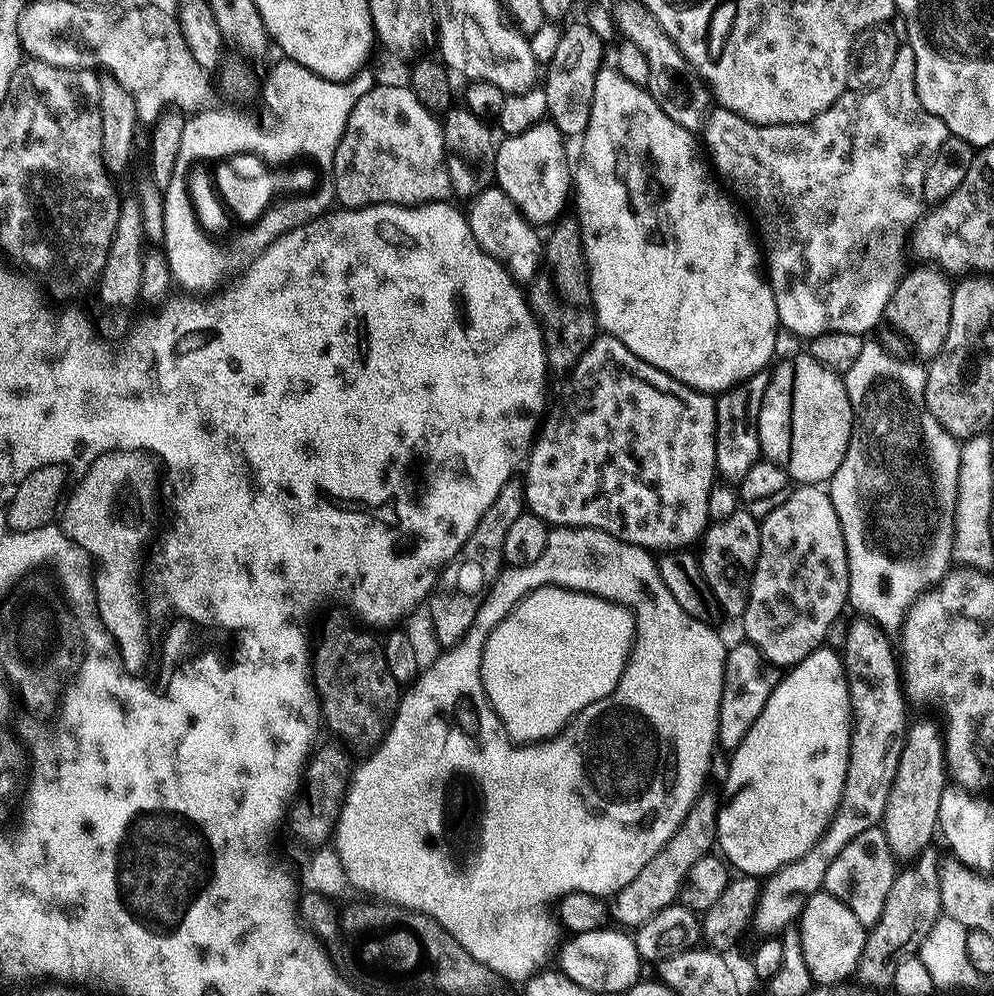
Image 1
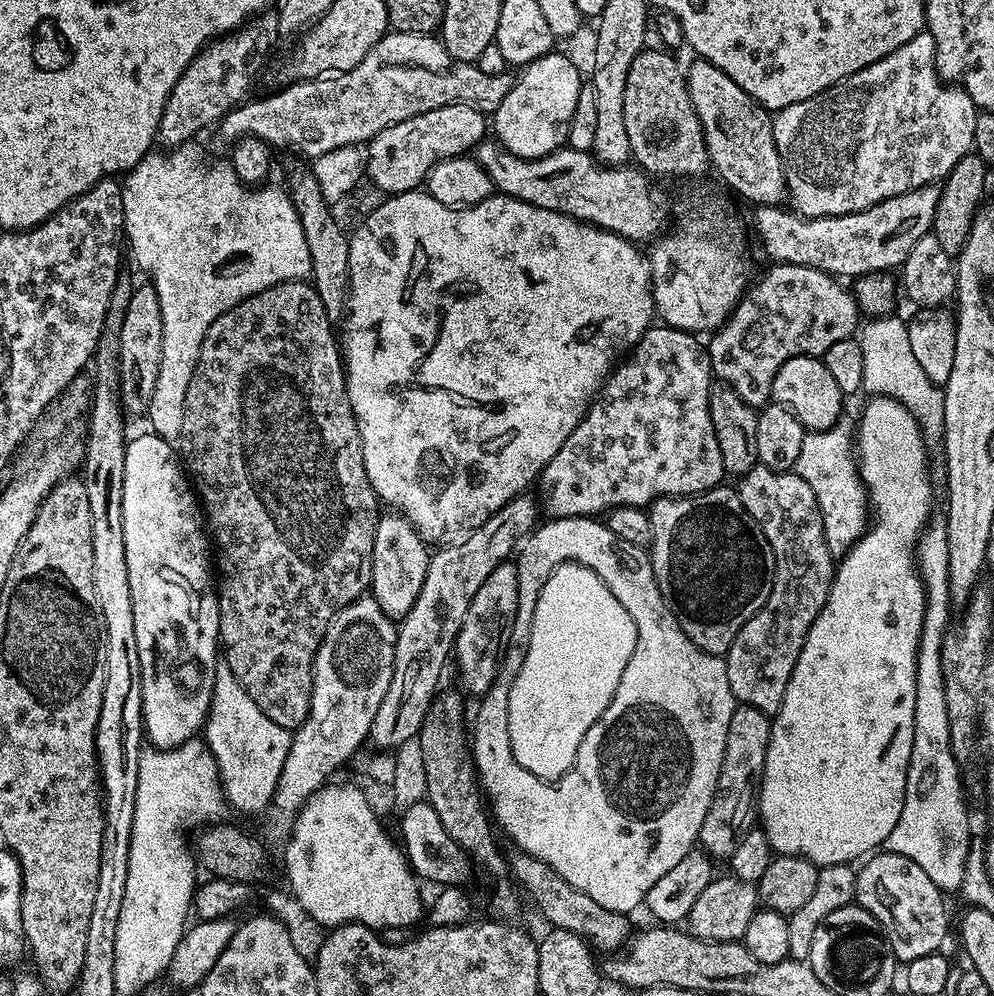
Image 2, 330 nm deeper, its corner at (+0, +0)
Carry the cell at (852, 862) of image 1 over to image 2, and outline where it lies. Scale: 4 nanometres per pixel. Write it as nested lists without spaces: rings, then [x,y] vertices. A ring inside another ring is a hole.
[[[880,850],[869,855],[859,865],[855,903],[879,922],[897,961],[922,958],[922,954],[938,952],[945,947],[943,944],[948,936],[948,912],[944,909],[944,900],[945,893],[934,886],[930,874],[926,874],[918,862],[910,862],[910,858],[902,854]]]

